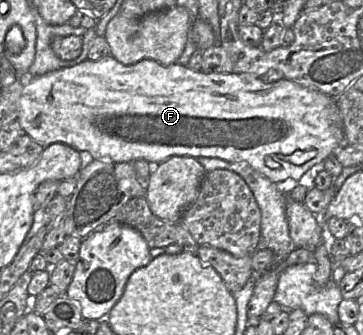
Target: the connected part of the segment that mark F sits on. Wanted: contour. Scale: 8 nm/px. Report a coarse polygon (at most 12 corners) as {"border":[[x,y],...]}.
{"border":[[111,55],[34,76],[18,121],[102,161],[299,181],[337,98]]}

